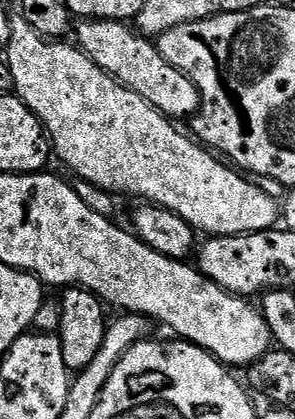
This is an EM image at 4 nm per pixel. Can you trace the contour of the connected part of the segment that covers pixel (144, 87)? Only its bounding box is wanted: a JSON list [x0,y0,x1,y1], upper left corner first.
[77,20,199,118]

